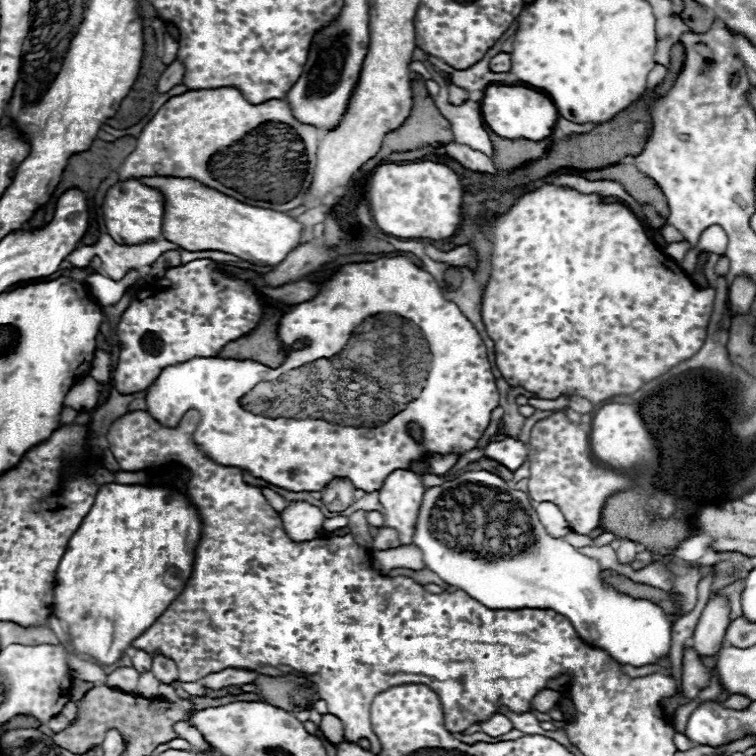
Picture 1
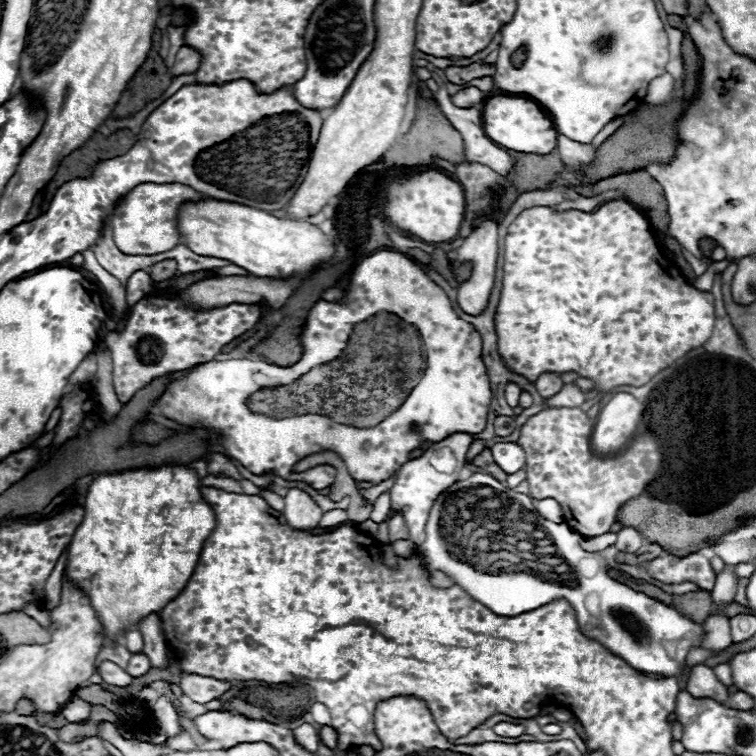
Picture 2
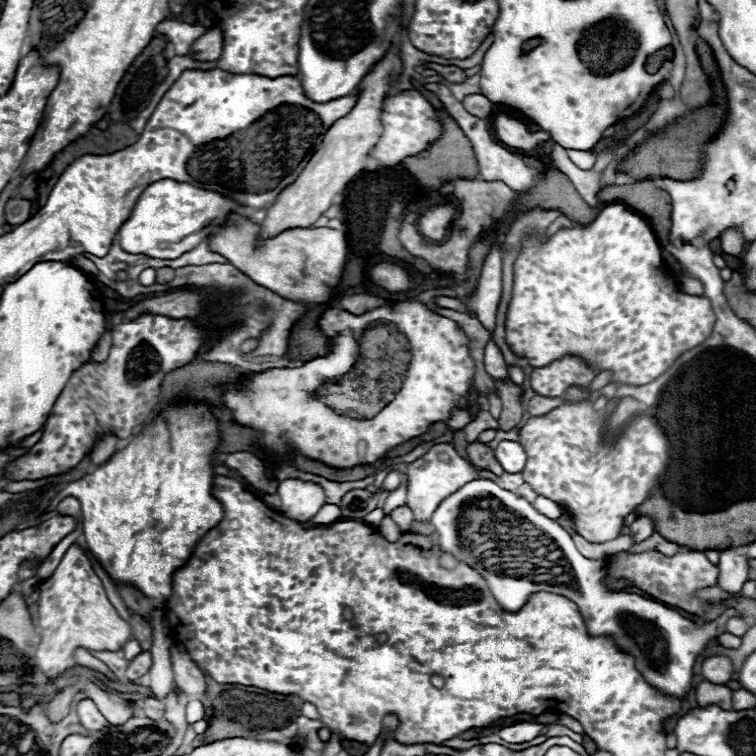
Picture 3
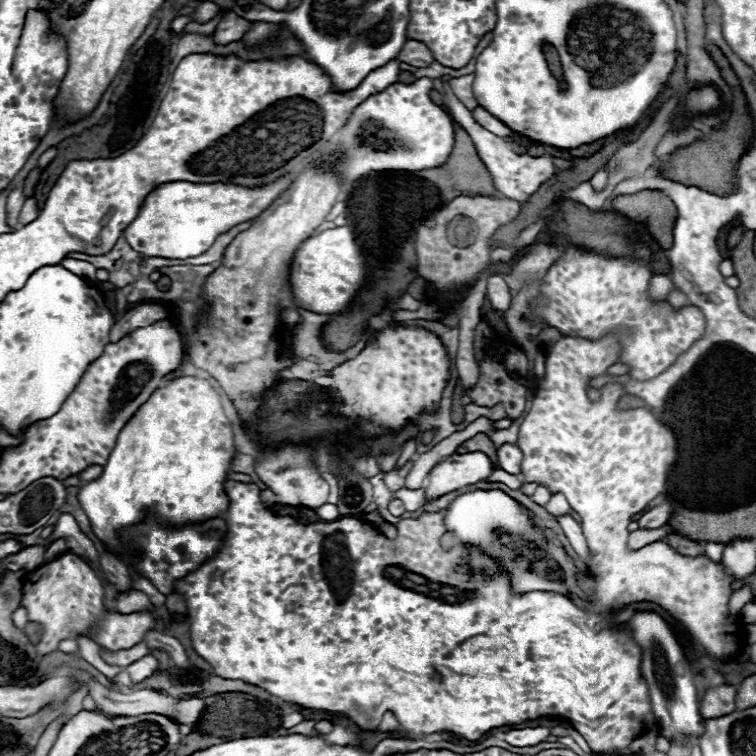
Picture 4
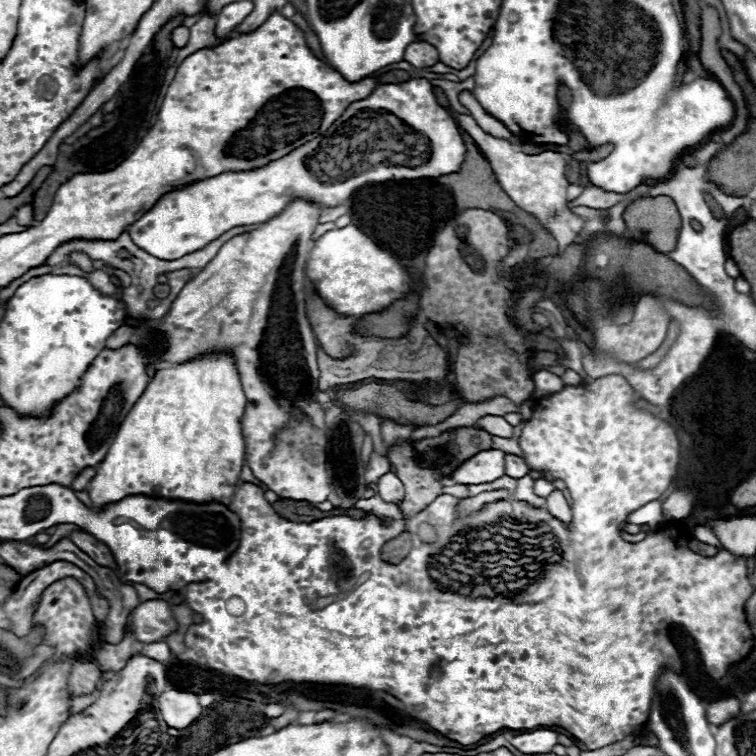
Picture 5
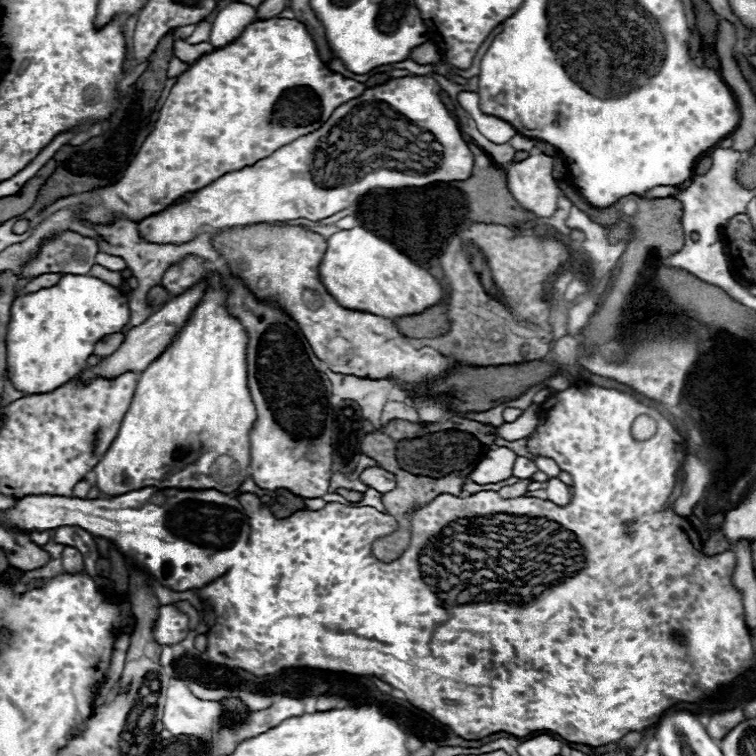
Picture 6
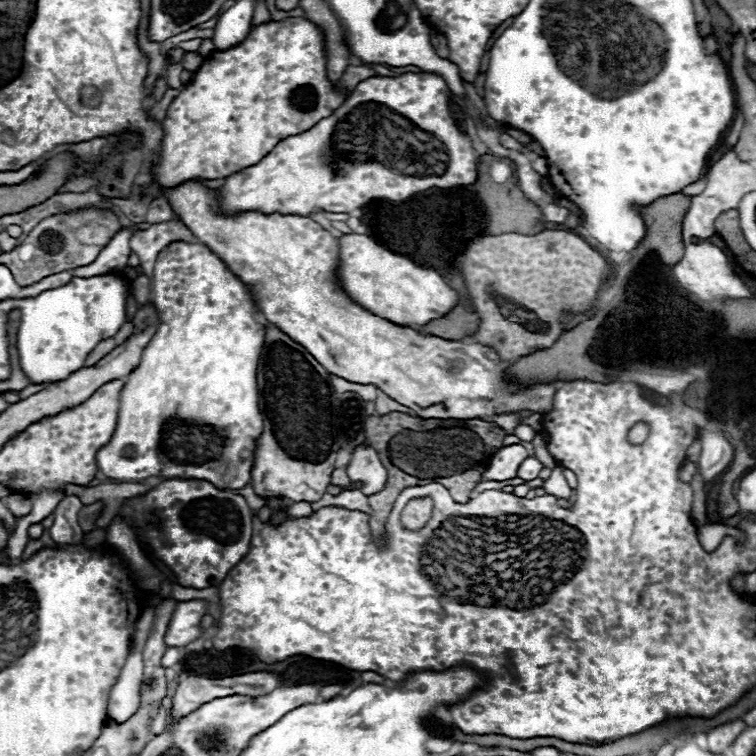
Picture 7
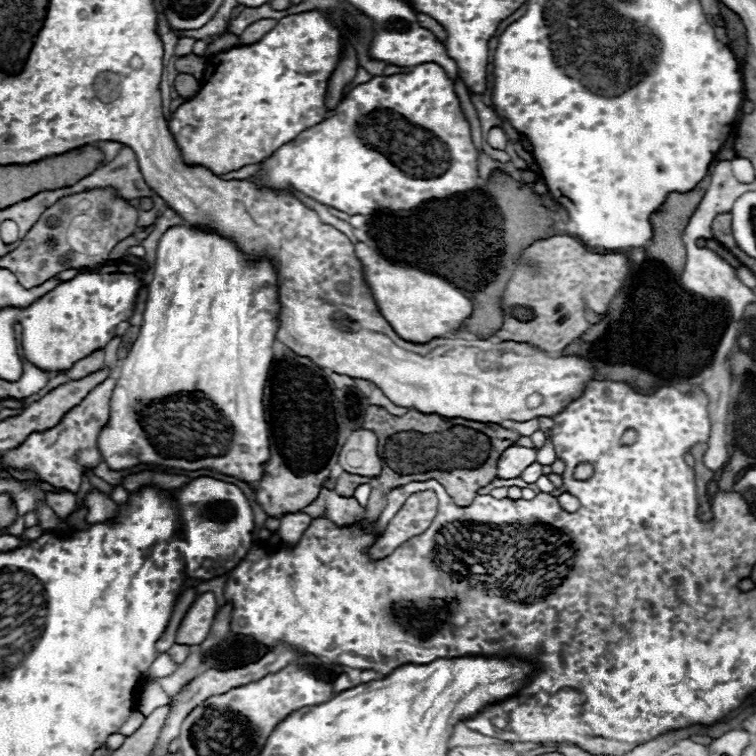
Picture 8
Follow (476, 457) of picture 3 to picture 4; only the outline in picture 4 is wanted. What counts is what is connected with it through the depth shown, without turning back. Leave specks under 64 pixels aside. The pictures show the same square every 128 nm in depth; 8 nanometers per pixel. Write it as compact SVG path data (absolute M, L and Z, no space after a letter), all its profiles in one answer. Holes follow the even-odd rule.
M476 434L474 438L470 438L468 442L462 444L462 450L466 450L466 452L476 452L476 450L486 452L496 462L496 450L498 448L492 444L492 440L486 434Z

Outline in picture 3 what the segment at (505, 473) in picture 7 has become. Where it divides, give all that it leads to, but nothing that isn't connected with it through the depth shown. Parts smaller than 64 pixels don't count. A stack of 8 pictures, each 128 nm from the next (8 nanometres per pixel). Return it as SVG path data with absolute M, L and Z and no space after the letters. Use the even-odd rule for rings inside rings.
M438 444L434 446L428 454L424 454L422 458L418 458L416 462L408 464L406 470L408 476L408 498L406 498L406 506L414 512L414 520L428 520L432 516L432 512L438 508L438 504L454 494L458 488L462 488L462 484L476 480L478 478L478 466L474 466L472 462L464 460L452 444ZM440 454L448 454L450 462L442 462Z

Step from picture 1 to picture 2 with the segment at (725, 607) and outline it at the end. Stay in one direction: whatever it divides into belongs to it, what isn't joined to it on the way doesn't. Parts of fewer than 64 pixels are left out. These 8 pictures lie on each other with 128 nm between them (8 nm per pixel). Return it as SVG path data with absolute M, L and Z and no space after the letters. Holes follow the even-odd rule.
M724 568L718 574L716 584L710 594L716 604L722 604L722 602L732 602L736 596L736 590L738 590L738 576L730 568ZM714 614L704 622L704 628L708 632L708 636L704 638L702 646L704 648L712 648L712 650L722 650L728 648L730 644L734 644L732 636L730 636L730 624L726 616Z

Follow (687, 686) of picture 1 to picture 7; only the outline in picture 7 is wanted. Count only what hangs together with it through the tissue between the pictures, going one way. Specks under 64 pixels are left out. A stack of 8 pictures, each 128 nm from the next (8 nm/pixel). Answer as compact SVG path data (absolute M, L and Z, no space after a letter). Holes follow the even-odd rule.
M736 720L736 722L730 722L730 724L724 724L724 726L714 728L708 734L708 750L712 754L724 754L746 728L748 726L742 720Z

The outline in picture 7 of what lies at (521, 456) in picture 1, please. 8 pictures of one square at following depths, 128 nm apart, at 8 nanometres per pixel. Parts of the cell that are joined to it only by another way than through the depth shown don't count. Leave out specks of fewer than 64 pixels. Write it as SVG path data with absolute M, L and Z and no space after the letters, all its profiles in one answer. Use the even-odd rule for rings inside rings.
M530 456L530 458L526 458L522 462L522 468L518 468L518 478L522 478L522 480L534 480L534 478L538 478L540 470L542 470L542 462L536 460L534 456Z

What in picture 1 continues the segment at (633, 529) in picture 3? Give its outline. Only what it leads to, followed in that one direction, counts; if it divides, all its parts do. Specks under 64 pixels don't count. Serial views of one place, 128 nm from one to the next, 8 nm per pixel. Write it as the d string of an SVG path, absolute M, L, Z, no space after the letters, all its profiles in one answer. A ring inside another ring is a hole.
M620 540L620 548L618 548L618 560L622 564L630 564L634 560L634 556L638 554L638 550L644 550L642 544L636 544L632 540Z

